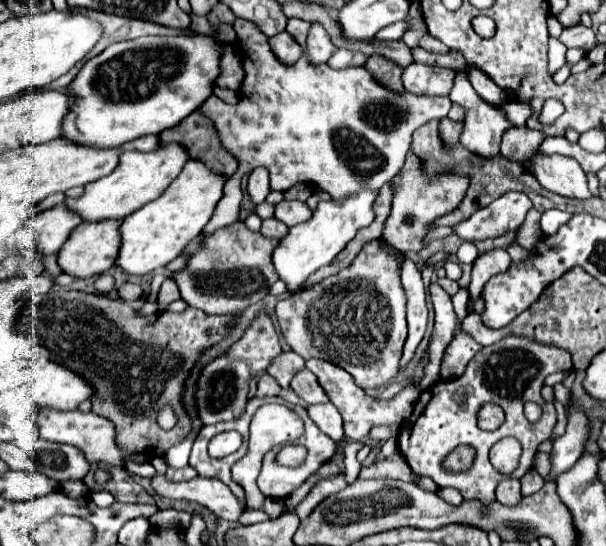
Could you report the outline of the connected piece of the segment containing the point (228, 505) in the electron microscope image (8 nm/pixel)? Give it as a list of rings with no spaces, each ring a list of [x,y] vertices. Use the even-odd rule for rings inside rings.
[[[155,472],[155,476],[151,478],[151,486],[157,496],[197,502],[229,522],[237,522],[237,518],[245,510],[245,504],[239,504],[231,490],[217,478],[195,476],[193,480],[187,482],[169,482],[165,474]]]

